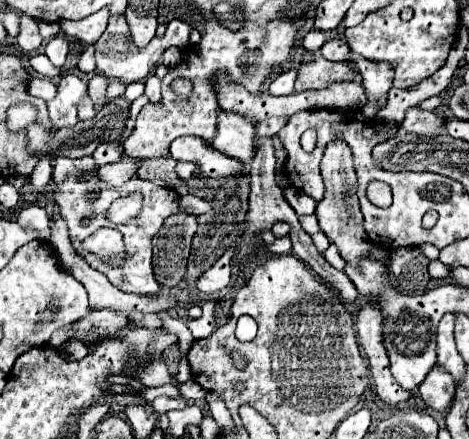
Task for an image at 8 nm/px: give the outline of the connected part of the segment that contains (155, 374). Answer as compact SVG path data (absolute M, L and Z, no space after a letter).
M157 360L157 364L149 364L149 368L145 368L145 372L137 372L137 378L145 384L145 386L163 386L163 384L171 384L171 386L181 386L181 382L175 380L175 376L171 376L167 372L165 362Z

